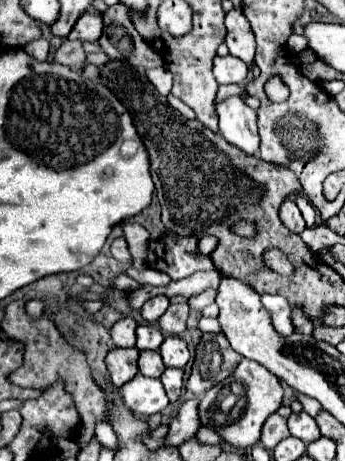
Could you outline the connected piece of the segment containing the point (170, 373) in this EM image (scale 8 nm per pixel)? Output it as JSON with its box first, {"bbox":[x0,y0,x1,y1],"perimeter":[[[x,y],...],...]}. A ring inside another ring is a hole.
{"bbox":[161,368,183,402],"perimeter":[[[167,368],[161,374],[161,382],[167,390],[167,396],[171,402],[175,402],[181,394],[181,386],[183,386],[183,370],[181,368]]]}

